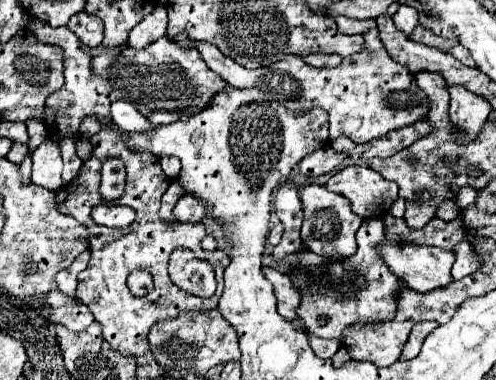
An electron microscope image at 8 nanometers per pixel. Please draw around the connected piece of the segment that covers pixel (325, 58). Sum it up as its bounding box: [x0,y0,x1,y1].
[305,53,341,67]

